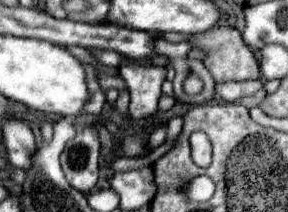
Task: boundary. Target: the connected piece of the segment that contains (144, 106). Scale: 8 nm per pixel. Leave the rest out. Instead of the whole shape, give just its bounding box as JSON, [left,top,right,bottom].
[120,57,166,119]

